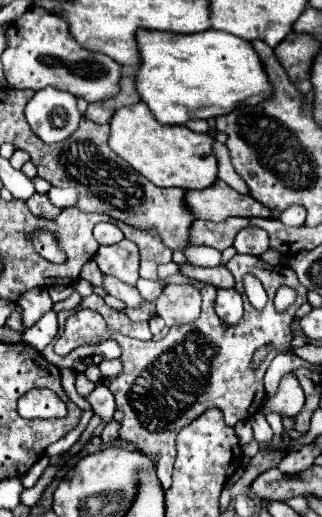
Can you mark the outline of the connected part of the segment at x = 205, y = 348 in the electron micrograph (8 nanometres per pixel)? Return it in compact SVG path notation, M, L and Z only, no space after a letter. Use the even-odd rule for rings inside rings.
M236 254L226 264L226 268L236 278L235 288L244 298L244 316L234 326L224 324L214 314L214 298L216 288L204 286L202 294L202 314L194 324L188 326L172 326L170 332L162 340L134 340L130 336L124 336L120 332L110 332L106 328L106 322L100 314L92 310L78 310L76 314L68 316L64 334L54 344L54 352L60 356L70 354L80 344L96 344L96 332L100 332L100 340L116 340L122 348L122 362L124 370L118 378L104 380L104 386L114 394L116 398L116 410L120 410L124 416L120 420L120 434L118 438L122 442L130 442L148 454L154 454L157 460L157 476L164 490L172 485L172 472L176 459L176 434L194 422L204 410L208 408L220 408L224 412L224 420L228 426L234 426L240 420L248 420L250 412L258 412L258 408L264 402L264 372L268 368L270 358L264 358L256 370L252 368L252 356L260 346L272 344L274 352L293 352L290 346L292 336L288 330L290 320L294 318L294 312L306 302L306 288L296 280L296 274L292 268L286 266L274 266L270 270L270 264L264 264L258 256L248 254ZM244 274L254 274L266 294L268 304L262 310L256 310L244 292ZM280 286L290 286L296 290L296 302L284 310L276 312L274 308L274 294Z

